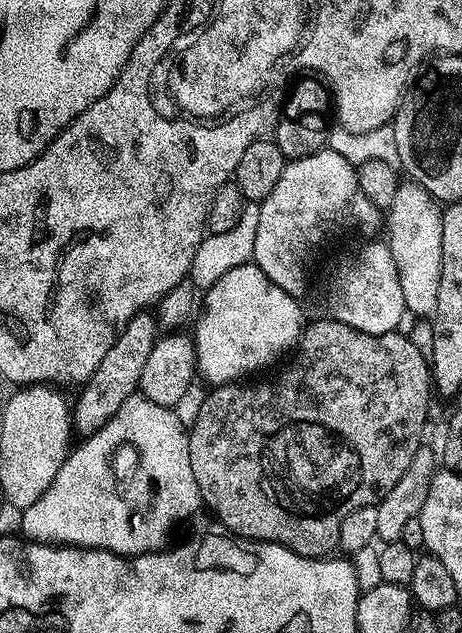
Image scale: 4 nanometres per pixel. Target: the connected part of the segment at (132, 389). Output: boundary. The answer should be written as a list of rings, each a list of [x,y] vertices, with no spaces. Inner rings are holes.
[[[149,311],[137,312],[131,320],[124,326],[120,338],[112,342],[112,347],[108,354],[104,354],[100,366],[88,378],[85,384],[81,385],[78,401],[72,404],[72,428],[75,433],[79,432],[79,437],[85,438],[99,432],[128,402],[130,396],[138,392],[138,383],[140,382],[140,373],[144,370],[144,361],[148,359],[148,354],[152,354],[152,346],[158,341],[160,329],[158,321]]]

